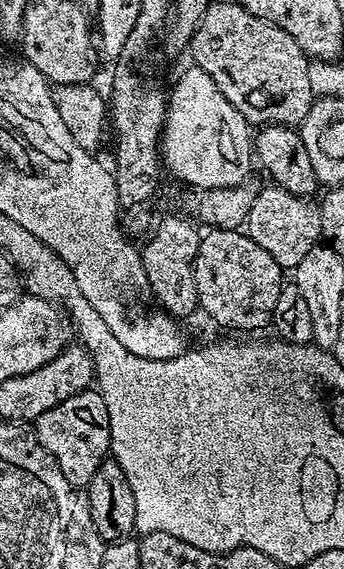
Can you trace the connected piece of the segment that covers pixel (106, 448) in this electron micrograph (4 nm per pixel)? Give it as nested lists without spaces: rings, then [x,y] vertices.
[[[95,390],[79,392],[53,406],[53,410],[45,410],[45,414],[34,421],[33,431],[39,437],[41,446],[45,446],[45,450],[49,450],[49,454],[57,462],[61,474],[65,474],[68,482],[80,490],[86,489],[93,474],[97,474],[97,466],[108,459],[111,451],[109,410],[103,397]]]

